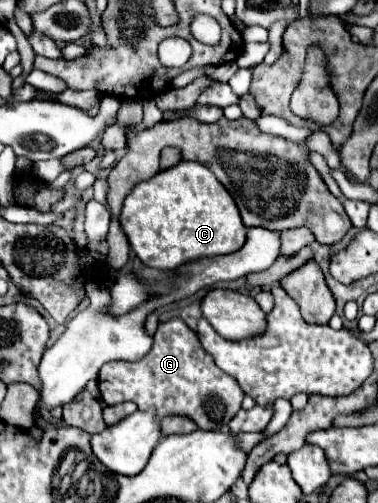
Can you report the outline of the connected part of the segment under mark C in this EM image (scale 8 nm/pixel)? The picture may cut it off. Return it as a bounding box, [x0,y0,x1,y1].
[119,160,247,270]

